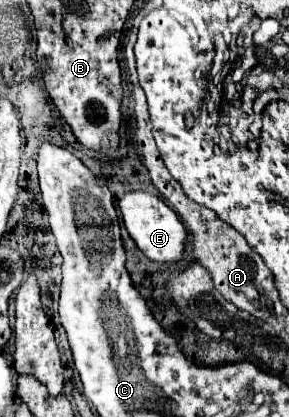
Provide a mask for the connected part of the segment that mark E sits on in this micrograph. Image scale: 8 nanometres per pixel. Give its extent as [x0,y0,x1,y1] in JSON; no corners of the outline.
[120,191,188,267]

